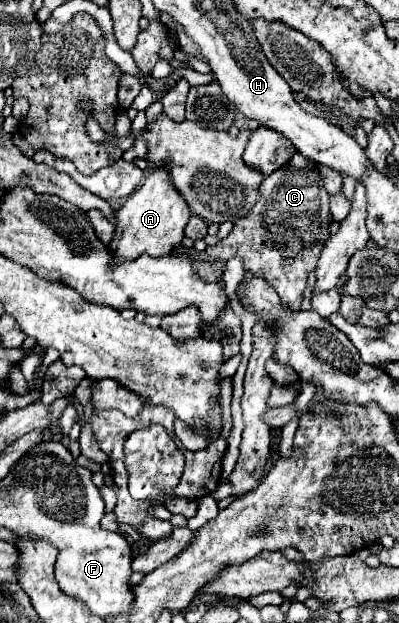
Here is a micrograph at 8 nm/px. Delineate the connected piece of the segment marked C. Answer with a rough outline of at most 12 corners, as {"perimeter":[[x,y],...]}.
{"perimeter":[[295,153],[205,253],[241,257],[299,311],[329,193]]}

